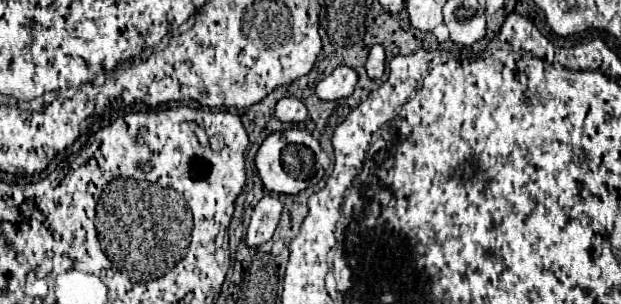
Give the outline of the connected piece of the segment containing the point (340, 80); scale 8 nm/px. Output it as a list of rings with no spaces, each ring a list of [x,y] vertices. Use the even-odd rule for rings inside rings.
[[[338,66],[330,76],[326,76],[316,86],[320,100],[340,100],[348,98],[358,84],[358,74],[348,66]]]

